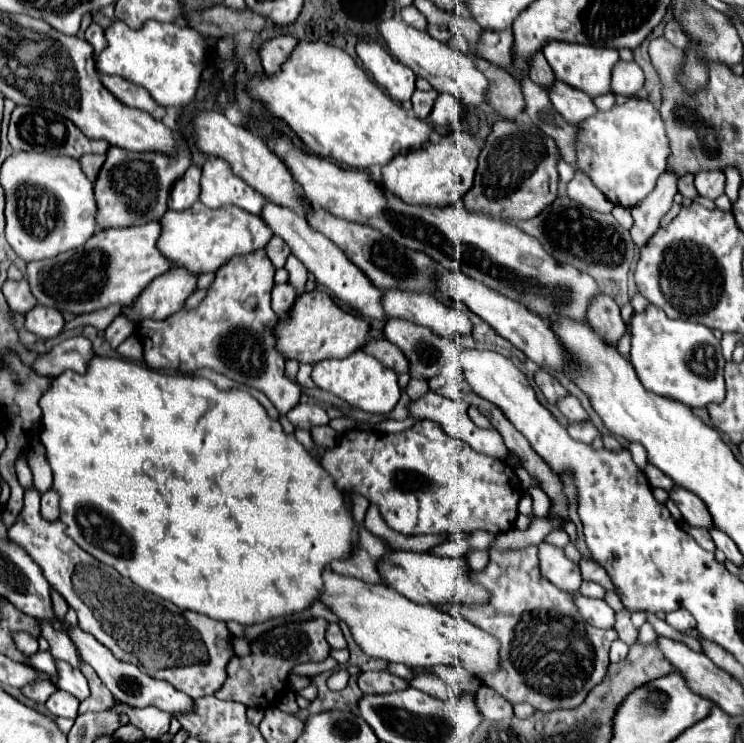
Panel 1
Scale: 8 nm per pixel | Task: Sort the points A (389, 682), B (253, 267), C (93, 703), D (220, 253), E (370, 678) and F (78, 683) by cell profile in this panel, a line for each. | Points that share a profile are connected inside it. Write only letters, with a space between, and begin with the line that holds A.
A E
B
C
D
F

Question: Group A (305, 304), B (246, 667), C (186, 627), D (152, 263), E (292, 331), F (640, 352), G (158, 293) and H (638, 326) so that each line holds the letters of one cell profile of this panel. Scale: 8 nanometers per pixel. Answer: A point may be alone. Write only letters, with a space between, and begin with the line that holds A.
A E
B
C
D
F H
G

